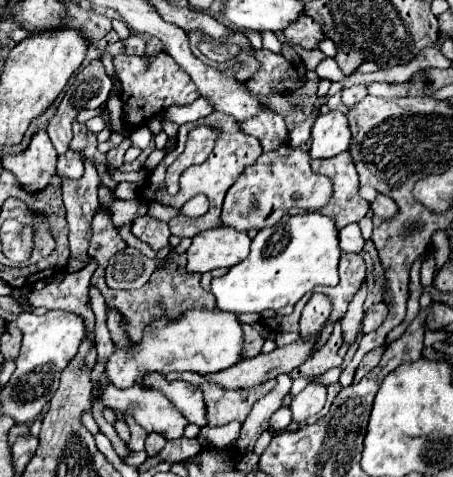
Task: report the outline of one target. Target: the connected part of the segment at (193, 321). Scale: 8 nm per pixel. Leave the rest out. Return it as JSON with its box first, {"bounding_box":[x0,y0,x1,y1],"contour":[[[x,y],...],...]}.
{"bounding_box":[107,310,245,388],"contour":[[[191,310],[179,316],[177,320],[157,320],[151,324],[139,344],[135,344],[131,350],[115,350],[113,356],[107,362],[107,378],[117,388],[129,388],[135,382],[139,382],[147,372],[221,372],[225,368],[235,366],[243,358],[245,340],[243,340],[243,328],[233,312],[199,312]]]}

